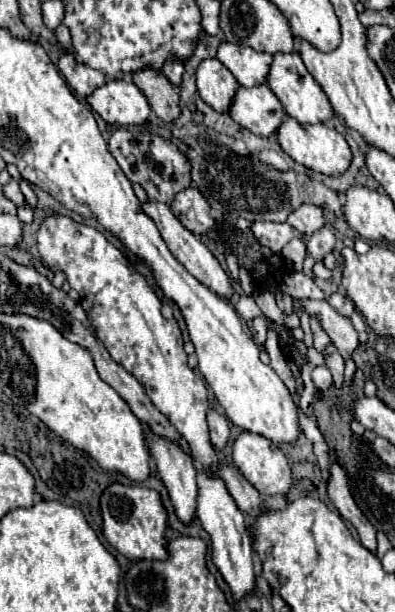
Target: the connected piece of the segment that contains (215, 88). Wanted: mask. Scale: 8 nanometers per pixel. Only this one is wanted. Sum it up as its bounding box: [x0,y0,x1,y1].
[197,59,239,113]

